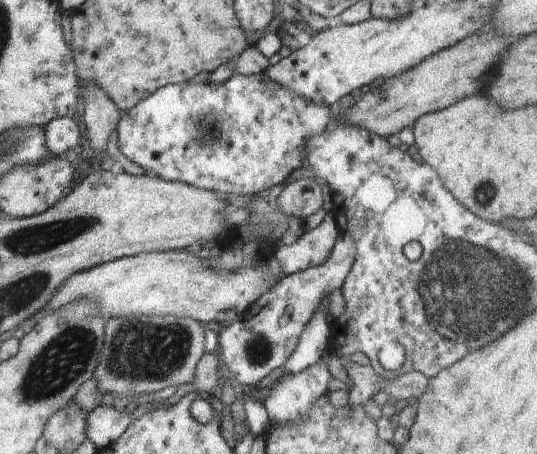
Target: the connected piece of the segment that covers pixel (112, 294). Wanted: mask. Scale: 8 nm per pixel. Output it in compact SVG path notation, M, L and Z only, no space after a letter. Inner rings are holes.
M171 250L165 252L139 253L132 257L93 266L83 272L75 272L65 280L59 290L51 296L47 306L34 321L63 305L79 298L93 298L99 306L99 312L106 320L109 318L127 318L127 316L176 316L189 317L198 322L211 322L221 311L233 310L239 318L261 294L271 290L281 278L285 278L281 264L271 256L265 262L243 266L239 270L213 270L206 259L191 252Z

